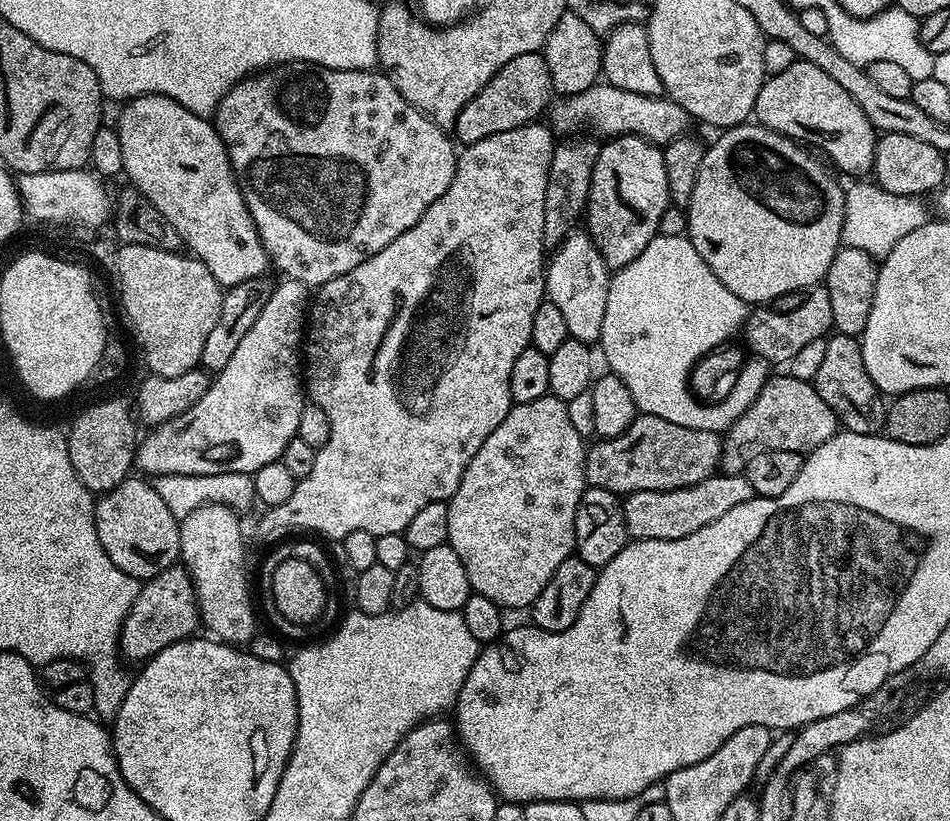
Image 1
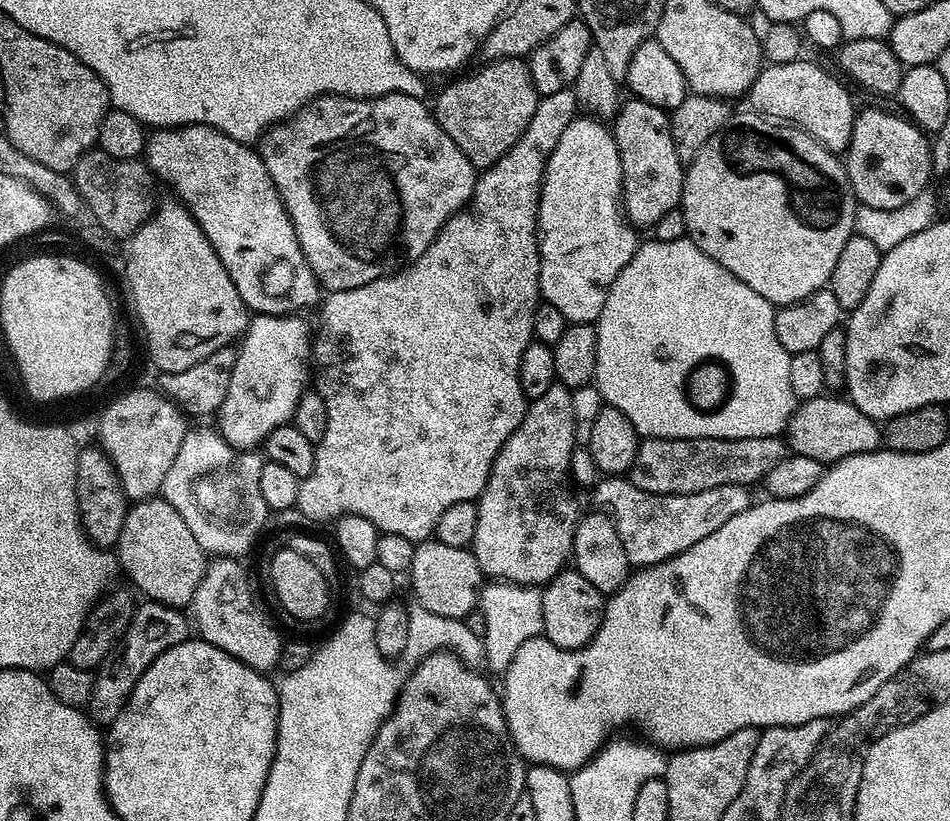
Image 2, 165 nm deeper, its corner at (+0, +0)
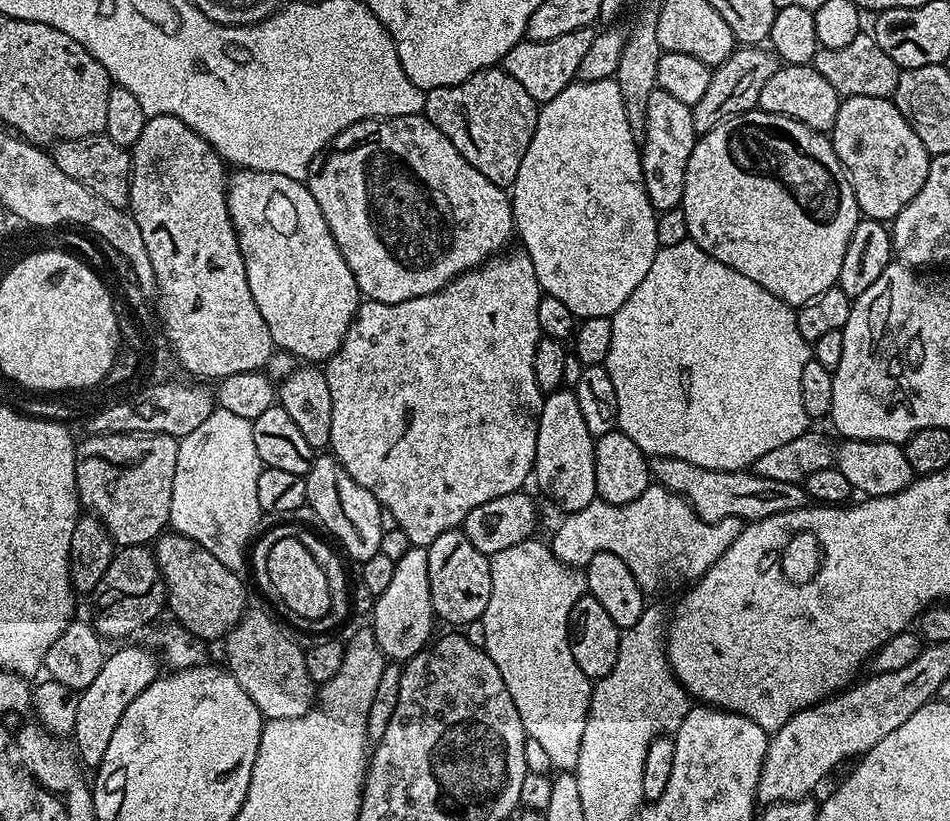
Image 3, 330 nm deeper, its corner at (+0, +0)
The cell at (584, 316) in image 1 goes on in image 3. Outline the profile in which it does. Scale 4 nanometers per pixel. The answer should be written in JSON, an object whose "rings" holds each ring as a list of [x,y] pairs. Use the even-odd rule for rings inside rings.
{"rings":[[[615,79],[581,80],[573,82],[558,94],[558,98],[550,98],[550,102],[539,105],[540,113],[534,130],[534,138],[530,138],[530,146],[526,146],[526,158],[522,158],[522,166],[518,166],[518,178],[514,178],[510,189],[512,201],[512,222],[515,235],[520,236],[523,251],[527,252],[530,262],[534,262],[534,274],[538,278],[541,289],[547,295],[559,298],[577,318],[585,316],[606,316],[611,318],[634,294],[634,286],[646,278],[646,270],[650,270],[650,262],[654,262],[654,254],[660,247],[656,217],[650,198],[646,194],[646,186],[642,178],[642,162],[640,161],[641,145],[636,144],[630,124],[626,118],[626,106],[623,105],[622,90]]]}

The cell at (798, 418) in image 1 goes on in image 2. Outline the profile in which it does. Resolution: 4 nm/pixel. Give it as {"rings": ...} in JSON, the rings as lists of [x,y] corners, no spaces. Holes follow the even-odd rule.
{"rings":[[[825,394],[797,403],[786,429],[786,443],[795,455],[814,458],[820,464],[831,466],[848,456],[875,452],[881,447],[881,425],[875,419],[872,421],[868,412],[858,410],[851,400],[839,400],[836,396],[839,395]]]}

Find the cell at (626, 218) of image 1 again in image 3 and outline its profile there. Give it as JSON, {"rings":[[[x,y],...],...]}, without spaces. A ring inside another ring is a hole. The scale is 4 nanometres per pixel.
{"rings":[[[656,87],[646,105],[646,136],[640,150],[640,161],[646,194],[657,213],[680,207],[684,197],[686,162],[690,162],[690,154],[697,139],[692,105],[681,102],[679,98],[674,98],[674,94],[666,94],[666,90]]]}

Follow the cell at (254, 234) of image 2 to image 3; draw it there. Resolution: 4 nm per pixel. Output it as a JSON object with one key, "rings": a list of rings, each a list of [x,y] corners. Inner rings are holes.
{"rings":[[[241,168],[233,171],[228,178],[228,209],[238,238],[238,246],[242,250],[242,258],[246,262],[246,282],[250,282],[250,294],[254,294],[258,311],[262,313],[262,318],[270,329],[273,345],[281,352],[288,352],[300,362],[327,362],[336,353],[338,346],[342,346],[352,320],[360,309],[362,297],[358,290],[358,282],[354,282],[354,274],[350,274],[350,266],[346,266],[346,258],[342,258],[338,242],[334,242],[334,234],[330,234],[330,226],[326,226],[326,218],[322,218],[322,210],[319,209],[318,202],[314,202],[314,194],[309,190],[307,183],[286,178],[286,174]]]}

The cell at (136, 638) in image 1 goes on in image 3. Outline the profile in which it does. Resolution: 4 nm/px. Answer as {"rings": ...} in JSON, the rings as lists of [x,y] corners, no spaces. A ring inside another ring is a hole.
{"rings":[[[136,642],[120,646],[125,648],[118,649],[113,656],[112,653],[105,655],[98,678],[94,678],[94,682],[90,682],[90,686],[86,686],[76,697],[78,710],[74,714],[70,740],[79,763],[85,769],[99,768],[102,758],[106,758],[110,738],[114,735],[118,722],[122,722],[122,714],[126,714],[126,706],[130,706],[130,702],[134,702],[134,698],[138,698],[138,694],[142,694],[142,690],[146,690],[146,686],[153,684],[157,676],[161,675],[162,664],[157,653],[155,656],[154,653],[147,652],[146,649],[132,643]]]}

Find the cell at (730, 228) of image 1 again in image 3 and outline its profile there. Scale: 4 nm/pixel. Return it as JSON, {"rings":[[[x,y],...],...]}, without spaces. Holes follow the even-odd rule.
{"rings":[[[759,110],[732,116],[697,139],[694,150],[690,154],[690,162],[686,162],[686,182],[680,207],[686,214],[689,240],[694,241],[702,250],[706,250],[710,258],[718,258],[722,266],[730,266],[730,270],[738,270],[738,274],[743,274],[745,278],[758,282],[762,290],[770,290],[774,298],[793,306],[809,304],[811,300],[818,299],[826,290],[837,287],[836,279],[842,270],[842,258],[846,255],[846,246],[850,246],[850,234],[854,234],[854,226],[862,218],[860,207],[854,198],[854,190],[850,186],[842,162],[834,154],[831,139],[823,132],[813,132],[811,128],[794,118]]]}

